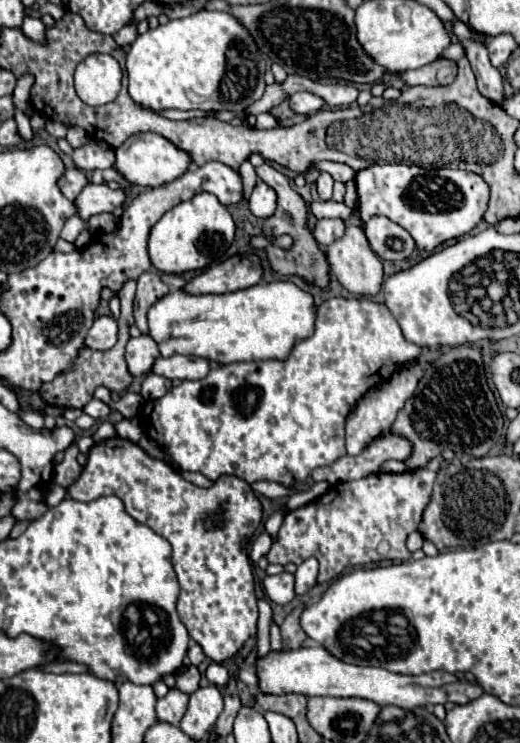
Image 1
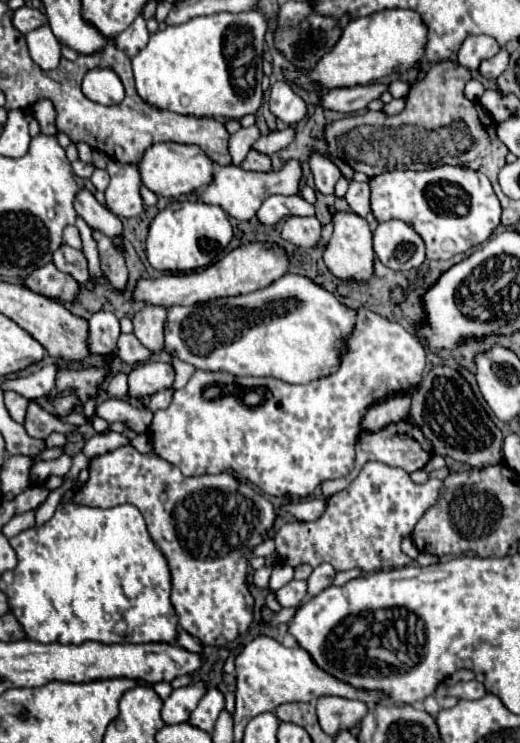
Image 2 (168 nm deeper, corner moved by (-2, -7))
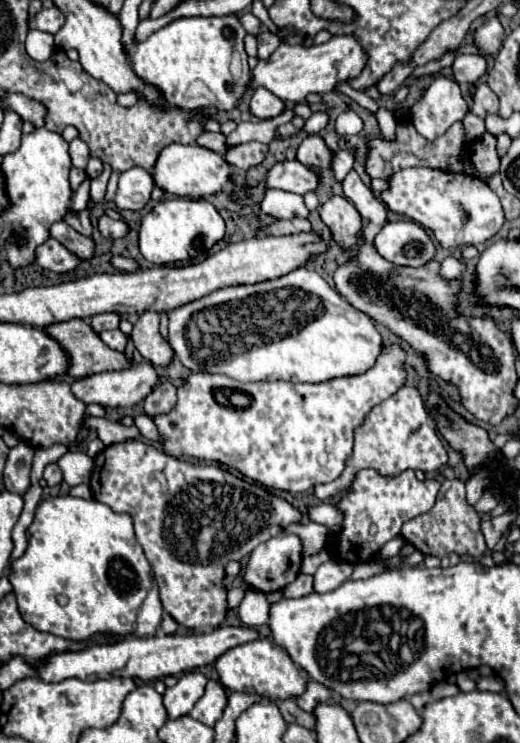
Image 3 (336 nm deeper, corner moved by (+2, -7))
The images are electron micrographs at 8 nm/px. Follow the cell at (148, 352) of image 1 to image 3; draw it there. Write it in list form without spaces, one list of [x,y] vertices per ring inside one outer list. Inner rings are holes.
[[[107,330],[107,332],[99,332],[99,338],[113,350],[123,352],[125,344],[127,344],[127,336],[121,330]]]

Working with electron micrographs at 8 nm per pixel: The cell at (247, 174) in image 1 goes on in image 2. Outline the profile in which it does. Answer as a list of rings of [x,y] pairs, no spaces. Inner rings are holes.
[[[251,126],[251,128],[241,128],[237,134],[231,136],[231,144],[229,144],[229,152],[231,152],[231,158],[233,158],[233,164],[241,162],[247,158],[249,150],[251,150],[251,144],[261,136],[261,130],[259,126]]]

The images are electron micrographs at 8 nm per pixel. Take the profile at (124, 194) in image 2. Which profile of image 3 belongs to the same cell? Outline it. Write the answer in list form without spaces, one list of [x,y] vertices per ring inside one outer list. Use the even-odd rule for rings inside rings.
[[[129,168],[119,178],[115,204],[119,206],[119,210],[141,210],[151,198],[153,184],[153,176],[145,168]]]

